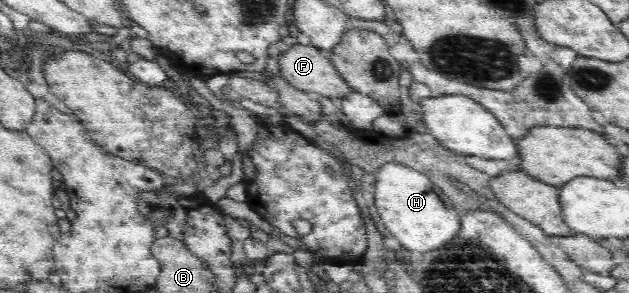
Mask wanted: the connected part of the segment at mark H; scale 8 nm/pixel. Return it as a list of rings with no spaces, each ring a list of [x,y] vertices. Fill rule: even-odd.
[[[384,162],[376,171],[374,202],[381,221],[399,243],[414,255],[439,249],[451,241],[460,227],[459,211],[449,204],[449,197],[429,175],[401,162]]]

